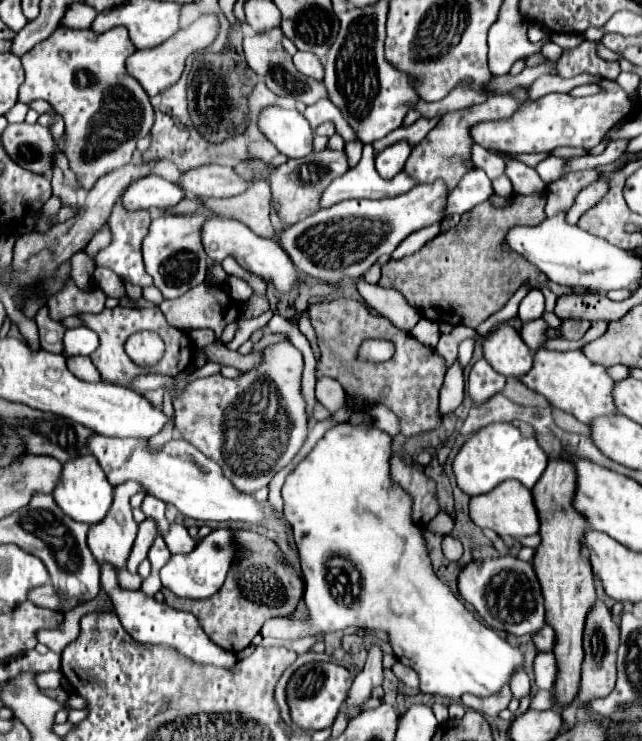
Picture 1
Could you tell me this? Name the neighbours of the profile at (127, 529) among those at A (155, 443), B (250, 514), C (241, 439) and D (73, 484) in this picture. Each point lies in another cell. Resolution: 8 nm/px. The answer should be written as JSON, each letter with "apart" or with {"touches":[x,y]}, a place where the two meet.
{"A":"apart","B":{"touches":[134,481]},"C":"apart","D":{"touches":[108,509]}}

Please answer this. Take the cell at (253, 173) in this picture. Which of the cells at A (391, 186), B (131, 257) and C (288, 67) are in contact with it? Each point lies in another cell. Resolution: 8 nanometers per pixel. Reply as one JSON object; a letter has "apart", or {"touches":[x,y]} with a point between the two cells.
{"A":{"touches":[328,186]},"B":"apart","C":"apart"}

